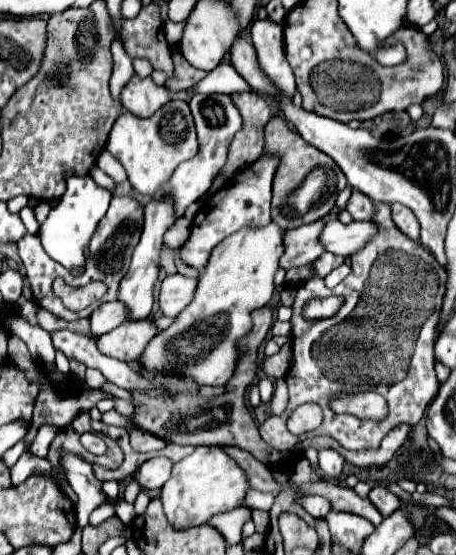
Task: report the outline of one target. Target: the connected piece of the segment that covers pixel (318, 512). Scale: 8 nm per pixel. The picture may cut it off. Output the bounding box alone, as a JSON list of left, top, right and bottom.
[299,496,331,518]

